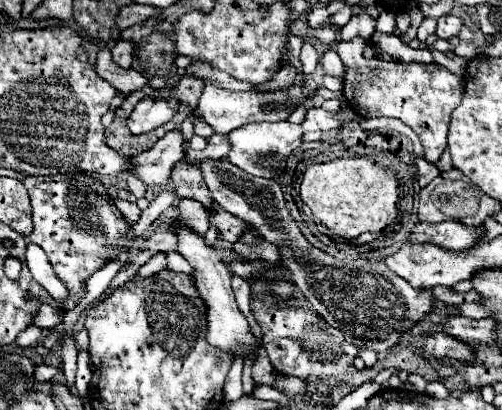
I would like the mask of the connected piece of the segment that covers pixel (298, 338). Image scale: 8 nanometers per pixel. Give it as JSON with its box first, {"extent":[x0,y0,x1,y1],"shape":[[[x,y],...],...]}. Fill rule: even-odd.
{"extent":[251,300,357,380],"shape":[[[263,300],[251,302],[253,316],[261,326],[263,348],[273,368],[285,376],[297,376],[301,380],[335,380],[353,366],[357,348],[343,340],[335,328],[327,326],[319,314],[311,310],[273,310]],[[333,332],[333,334],[331,334]]]}

